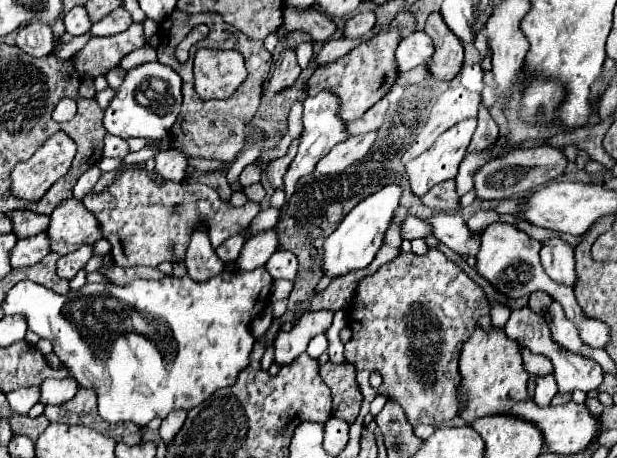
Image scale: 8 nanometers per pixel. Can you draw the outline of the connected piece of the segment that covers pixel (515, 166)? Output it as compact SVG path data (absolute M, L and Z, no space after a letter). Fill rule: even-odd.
M534 147L534 149L518 149L498 159L488 161L482 169L476 171L474 191L476 199L508 199L514 195L528 193L536 189L536 185L546 185L550 179L556 179L566 169L566 157L560 149L554 147Z

